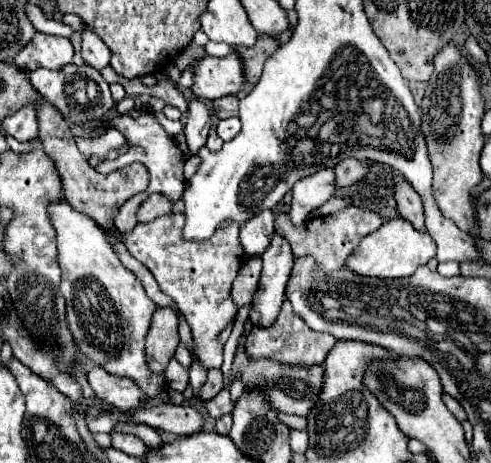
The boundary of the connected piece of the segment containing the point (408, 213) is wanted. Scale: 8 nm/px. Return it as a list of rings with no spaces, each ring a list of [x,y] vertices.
[[[394,177],[394,187],[396,187],[394,195],[400,217],[410,221],[414,227],[418,227],[416,231],[426,233],[428,229],[424,227],[424,205],[420,195],[416,195],[416,191],[410,187],[410,183],[404,177]]]

